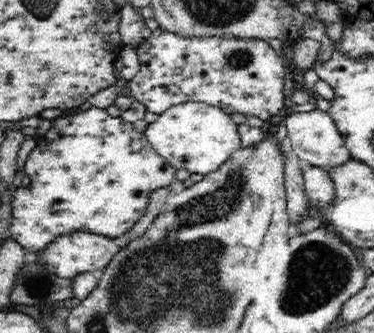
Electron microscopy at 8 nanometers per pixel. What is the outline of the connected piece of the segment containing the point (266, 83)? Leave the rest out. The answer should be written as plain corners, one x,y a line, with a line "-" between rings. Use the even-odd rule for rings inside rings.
158,27
152,31
147,43
136,50
140,69
127,85
132,99
143,103
147,111
158,116
179,103
199,101
217,107
229,116
240,113
245,118
255,116
269,120
289,104
288,97
283,94
285,69
281,53
277,53
268,42
261,39
237,39
229,36
185,39

